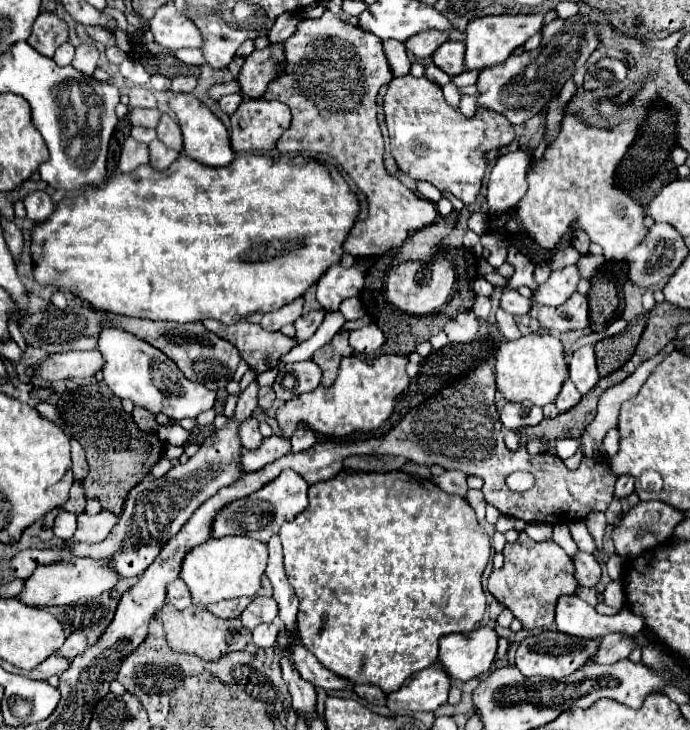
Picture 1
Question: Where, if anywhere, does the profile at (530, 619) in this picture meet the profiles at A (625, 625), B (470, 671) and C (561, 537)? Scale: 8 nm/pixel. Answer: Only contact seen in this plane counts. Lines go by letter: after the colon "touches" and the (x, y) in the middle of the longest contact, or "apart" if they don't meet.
A: touches (556, 605)
B: apart
C: touches (561, 547)

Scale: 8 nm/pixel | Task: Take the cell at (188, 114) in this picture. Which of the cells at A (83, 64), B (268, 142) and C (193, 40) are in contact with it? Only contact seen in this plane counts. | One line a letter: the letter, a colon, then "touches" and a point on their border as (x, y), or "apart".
A: apart
B: touches (230, 144)
C: apart

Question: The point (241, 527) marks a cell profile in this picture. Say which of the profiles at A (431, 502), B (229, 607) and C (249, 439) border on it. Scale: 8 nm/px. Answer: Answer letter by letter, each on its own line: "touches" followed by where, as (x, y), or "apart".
A: touches (298, 513)
B: apart
C: apart

